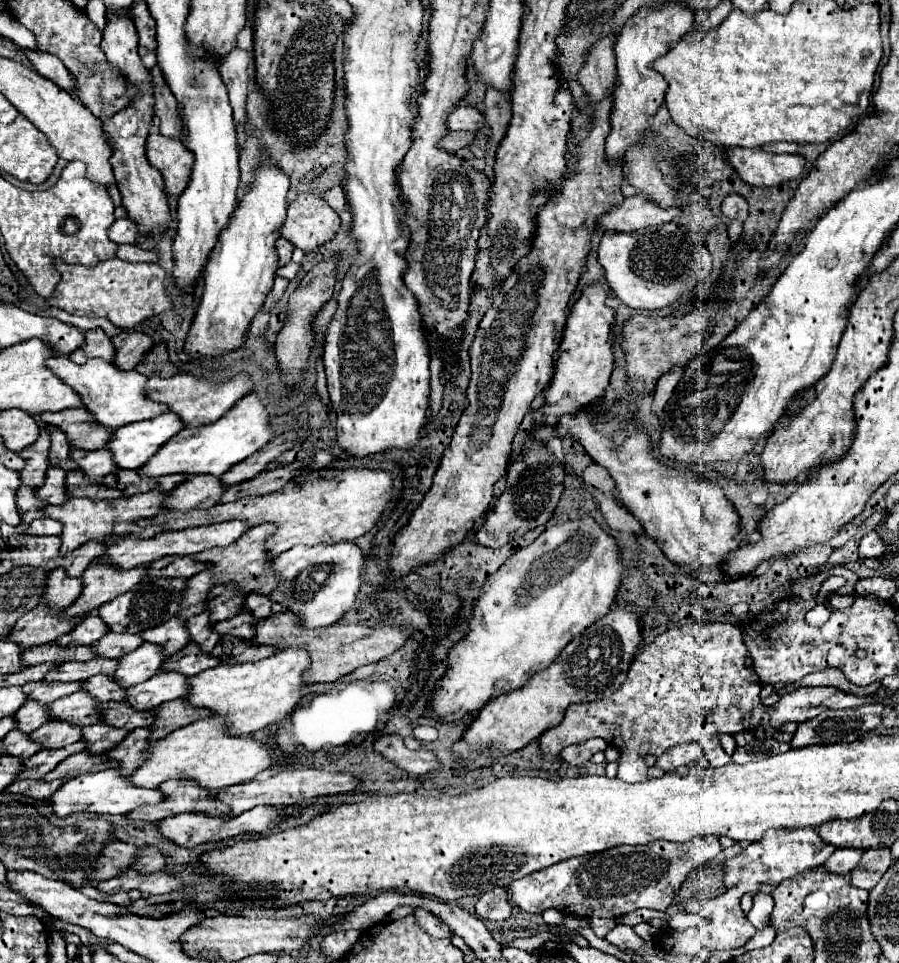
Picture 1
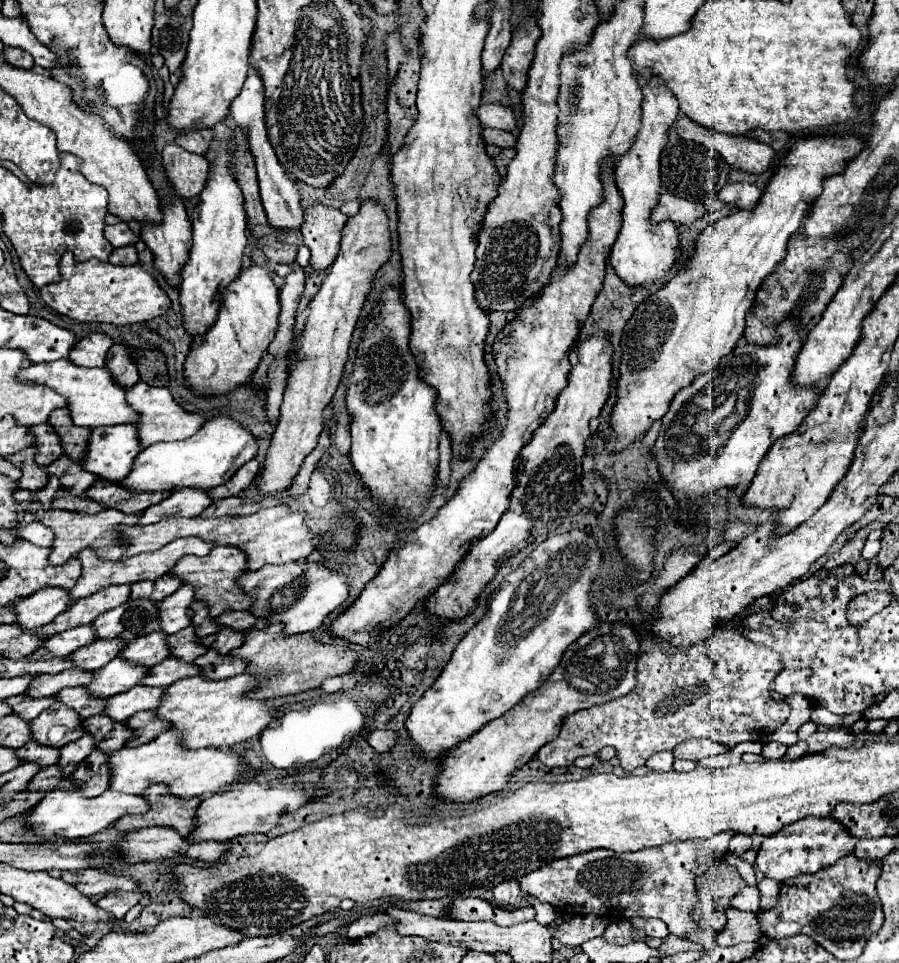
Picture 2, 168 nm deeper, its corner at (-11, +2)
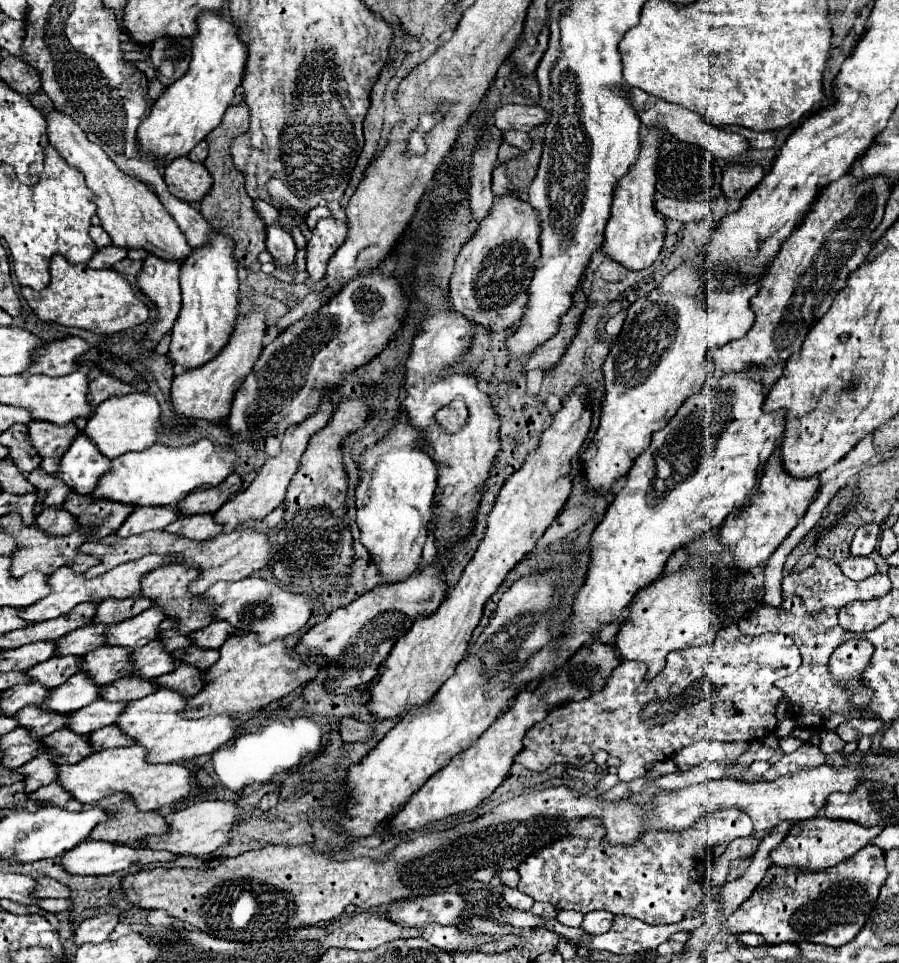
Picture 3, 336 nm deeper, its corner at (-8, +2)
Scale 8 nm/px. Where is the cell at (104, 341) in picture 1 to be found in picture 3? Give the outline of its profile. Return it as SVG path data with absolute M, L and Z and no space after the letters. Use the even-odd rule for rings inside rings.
M69 336L57 342L49 342L49 348L37 356L37 364L29 368L25 374L49 374L49 376L65 376L79 368L79 356L91 350L91 344L79 336Z

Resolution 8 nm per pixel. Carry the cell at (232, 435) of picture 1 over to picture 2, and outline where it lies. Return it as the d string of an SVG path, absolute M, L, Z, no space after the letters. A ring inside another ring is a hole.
M230 416L210 418L200 432L184 440L156 442L144 448L140 456L136 456L136 464L132 464L130 476L126 476L120 484L136 492L164 492L176 488L212 490L228 482L240 466L244 466L248 460L256 456L258 446L252 442L254 436L244 426L234 422Z

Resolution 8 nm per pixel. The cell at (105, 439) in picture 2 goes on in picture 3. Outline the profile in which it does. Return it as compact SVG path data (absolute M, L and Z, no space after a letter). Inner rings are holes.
M79 434L61 458L59 478L75 492L91 494L99 480L111 470L111 460L99 452L87 434Z

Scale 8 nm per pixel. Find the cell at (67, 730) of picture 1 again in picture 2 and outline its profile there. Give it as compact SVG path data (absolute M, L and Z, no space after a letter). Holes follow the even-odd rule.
M30 740L28 744L24 744L24 748L18 748L18 750L16 750L16 758L18 758L18 760L34 762L34 764L40 764L42 768L56 764L56 762L58 762L58 756L60 756L60 750L58 750L58 748L40 746L40 744L32 742L32 740Z

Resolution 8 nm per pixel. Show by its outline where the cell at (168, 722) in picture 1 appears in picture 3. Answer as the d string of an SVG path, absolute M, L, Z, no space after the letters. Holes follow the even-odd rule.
M117 724L105 726L97 732L93 732L91 736L93 736L93 750L119 748L119 746L133 746L135 744L135 740L129 738L121 728L117 728Z

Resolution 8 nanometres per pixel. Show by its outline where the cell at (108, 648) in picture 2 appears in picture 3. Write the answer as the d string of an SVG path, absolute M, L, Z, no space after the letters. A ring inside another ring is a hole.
M53 656L47 662L41 662L33 668L27 670L27 674L31 676L31 680L49 684L49 688L57 688L59 684L67 682L75 672L79 672L83 666L83 658L81 656Z

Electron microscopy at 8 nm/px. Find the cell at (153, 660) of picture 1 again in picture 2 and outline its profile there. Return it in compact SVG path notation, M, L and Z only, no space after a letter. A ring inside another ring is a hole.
M116 656L104 668L98 668L94 672L94 680L84 688L94 692L94 696L114 696L134 688L140 682L140 678L144 678L146 674L148 674L146 666L128 664L126 660L122 658L118 660Z

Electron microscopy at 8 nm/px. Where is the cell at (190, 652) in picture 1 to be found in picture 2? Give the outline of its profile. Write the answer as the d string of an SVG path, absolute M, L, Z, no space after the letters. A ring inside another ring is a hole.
M170 658L170 660L164 660L162 664L150 668L148 674L144 676L144 680L140 680L140 684L152 686L152 688L168 688L172 682L176 682L180 678L194 676L194 674L200 674L198 666L186 664L178 658Z

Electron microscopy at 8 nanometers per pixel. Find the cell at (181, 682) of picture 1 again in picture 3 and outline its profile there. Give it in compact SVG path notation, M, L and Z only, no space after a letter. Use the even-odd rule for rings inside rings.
M105 698L95 700L93 704L71 712L73 724L69 724L69 728L73 728L75 732L95 732L99 728L115 724L117 718L123 714L125 706L127 702L109 702Z

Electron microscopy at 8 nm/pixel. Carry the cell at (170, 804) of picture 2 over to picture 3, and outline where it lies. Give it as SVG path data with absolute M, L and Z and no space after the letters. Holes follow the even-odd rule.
M117 792L95 804L101 804L109 812L113 812L113 818L97 824L89 834L89 838L125 842L129 846L137 846L139 840L145 840L149 836L163 836L169 832L169 824L165 816L161 816L155 810L141 812L135 806L131 794Z

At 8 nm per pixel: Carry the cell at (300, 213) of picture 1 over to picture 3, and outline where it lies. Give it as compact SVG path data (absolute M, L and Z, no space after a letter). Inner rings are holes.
M321 218L307 242L307 274L311 280L319 282L325 276L327 262L331 254L345 240L347 224L337 218Z

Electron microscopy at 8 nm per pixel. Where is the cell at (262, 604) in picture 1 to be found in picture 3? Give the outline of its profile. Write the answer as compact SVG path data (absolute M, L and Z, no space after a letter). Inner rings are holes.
M215 620L213 624L197 630L191 634L193 642L201 648L221 648L221 644L233 634L235 628L227 620Z

